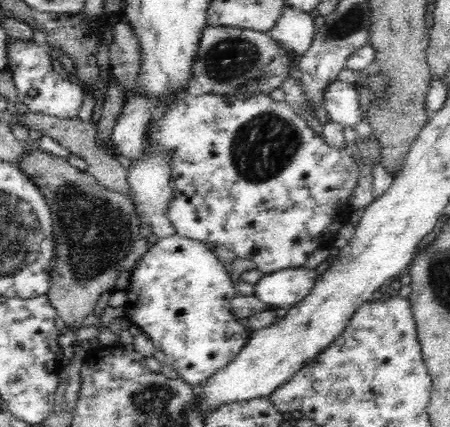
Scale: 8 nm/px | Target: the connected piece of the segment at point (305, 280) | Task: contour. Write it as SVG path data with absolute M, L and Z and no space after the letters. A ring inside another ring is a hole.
M304 265L263 274L255 284L253 296L260 302L268 304L270 308L279 307L288 310L307 298L318 277L316 268L308 269Z

